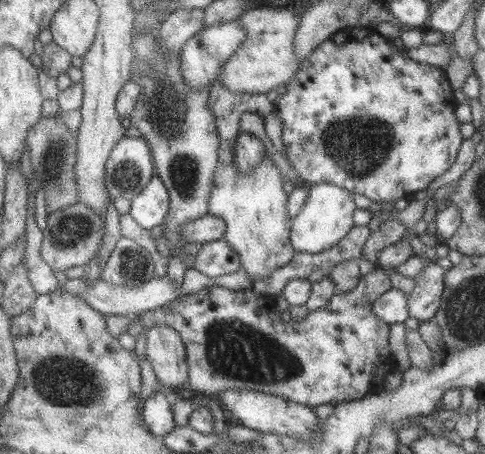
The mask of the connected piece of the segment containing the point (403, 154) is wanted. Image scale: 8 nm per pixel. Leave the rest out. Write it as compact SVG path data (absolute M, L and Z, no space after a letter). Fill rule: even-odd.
M358 25L343 27L332 35L329 35L321 44L318 44L312 53L302 62L302 67L294 76L294 79L278 90L278 99L274 101L273 114L281 119L283 123L283 139L286 148L286 158L297 174L308 184L331 183L344 188L349 192L363 194L376 203L387 202L389 204L401 198L413 196L418 190L425 190L455 162L459 146L463 142L461 135L461 124L456 118L456 108L454 88L447 78L446 71L440 66L431 66L418 63L406 53L403 53L390 38L381 36L374 28L361 28Z

